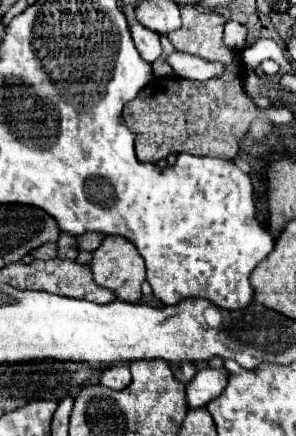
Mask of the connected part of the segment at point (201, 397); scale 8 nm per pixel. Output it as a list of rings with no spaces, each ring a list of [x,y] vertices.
[[[224,368],[198,370],[196,376],[190,380],[190,384],[186,386],[188,406],[190,408],[206,406],[210,400],[214,400],[226,388],[226,382],[228,382],[228,372]]]

